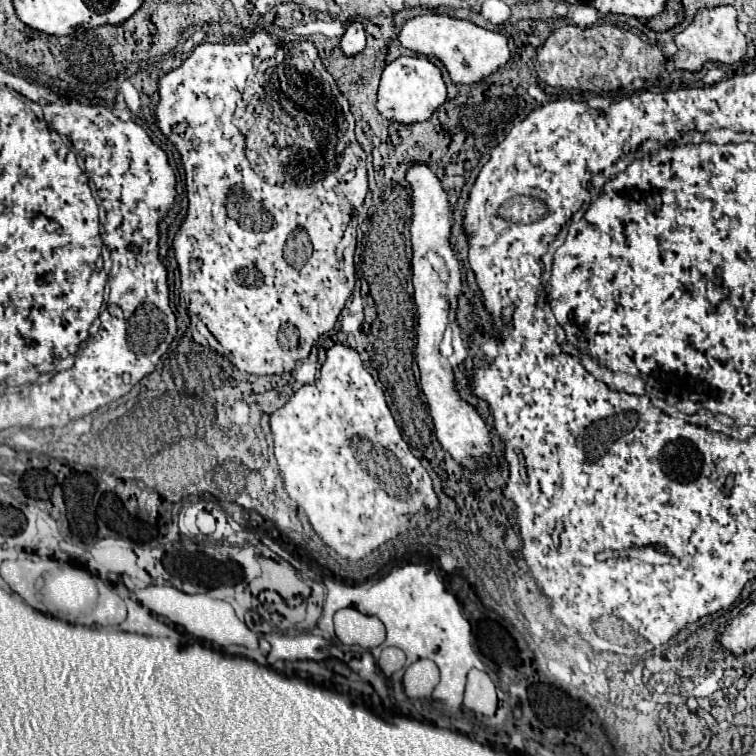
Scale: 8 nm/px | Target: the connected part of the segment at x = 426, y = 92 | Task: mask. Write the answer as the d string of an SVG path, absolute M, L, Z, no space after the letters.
M411 55L411 57L399 57L383 69L375 107L385 119L393 123L413 125L429 119L445 99L447 99L447 87L443 83L439 67L433 65L423 55Z

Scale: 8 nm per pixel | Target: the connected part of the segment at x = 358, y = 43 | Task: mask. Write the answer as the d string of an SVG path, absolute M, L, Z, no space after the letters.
M359 21L351 23L345 31L345 35L341 37L341 51L347 57L355 57L357 53L361 53L365 49L365 29Z

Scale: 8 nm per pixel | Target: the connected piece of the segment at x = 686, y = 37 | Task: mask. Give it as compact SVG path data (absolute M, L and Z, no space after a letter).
M721 5L715 9L699 9L695 15L695 21L681 33L675 35L677 53L673 55L675 67L683 71L699 71L707 61L721 63L721 65L733 65L741 61L747 53L747 41L745 35L737 29L737 11L731 5Z

